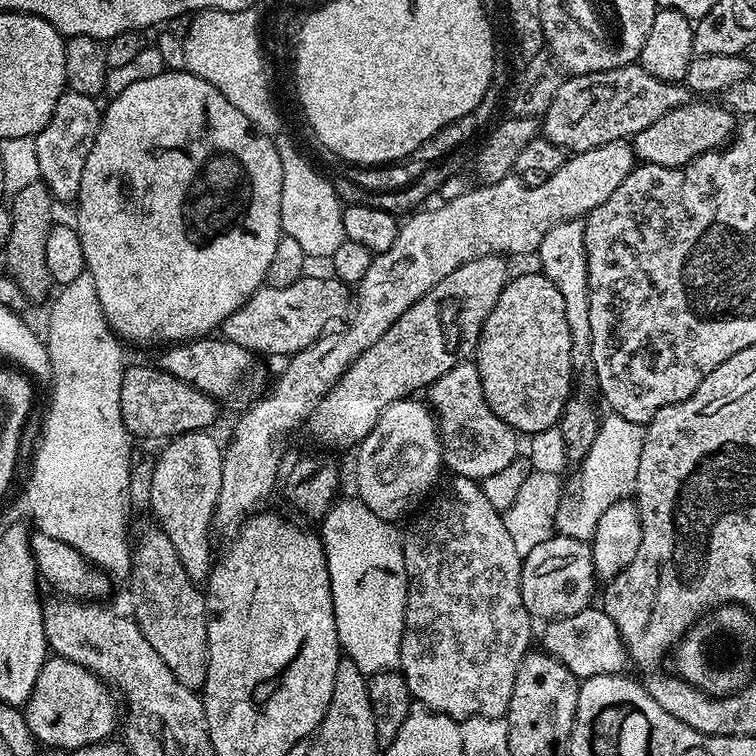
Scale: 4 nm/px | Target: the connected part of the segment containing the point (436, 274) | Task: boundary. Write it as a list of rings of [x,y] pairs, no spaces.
[[[627,139],[606,142],[606,146],[598,146],[594,150],[577,152],[569,155],[564,164],[553,172],[551,176],[543,177],[533,188],[519,184],[515,178],[499,180],[496,184],[484,184],[480,188],[469,187],[460,196],[453,200],[444,200],[441,208],[425,207],[417,210],[400,224],[400,233],[394,238],[394,246],[390,250],[373,255],[370,270],[366,270],[366,278],[362,278],[356,292],[356,317],[349,322],[348,328],[341,332],[325,331],[308,348],[295,353],[287,361],[280,381],[269,390],[249,412],[240,416],[236,429],[232,432],[232,441],[223,449],[224,465],[222,466],[221,492],[215,509],[215,523],[224,528],[235,529],[244,523],[261,507],[260,504],[276,488],[276,475],[280,472],[280,455],[284,452],[284,439],[307,421],[312,409],[340,379],[340,375],[354,363],[406,310],[414,306],[424,295],[446,274],[454,274],[460,264],[477,260],[483,256],[509,254],[508,252],[532,252],[540,247],[542,238],[546,238],[548,231],[555,224],[563,220],[574,220],[587,217],[593,212],[622,182],[632,173],[634,167],[634,153],[632,145]]]

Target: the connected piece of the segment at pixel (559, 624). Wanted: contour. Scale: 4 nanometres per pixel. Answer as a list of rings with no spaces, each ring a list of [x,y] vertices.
[[[589,606],[578,614],[570,614],[561,620],[550,620],[543,625],[543,651],[562,662],[577,678],[620,674],[629,667],[628,651],[624,649],[618,626],[610,622],[603,607]]]

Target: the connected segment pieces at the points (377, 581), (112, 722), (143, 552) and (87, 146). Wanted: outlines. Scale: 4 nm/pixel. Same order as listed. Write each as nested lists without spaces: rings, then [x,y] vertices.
[[[359,498],[353,500],[337,499],[329,508],[327,515],[322,518],[324,532],[322,539],[324,542],[324,552],[328,555],[328,573],[330,574],[330,584],[332,586],[332,601],[334,602],[334,614],[336,615],[336,625],[338,626],[338,638],[343,655],[349,660],[353,660],[366,674],[373,672],[387,672],[395,669],[400,663],[400,647],[402,646],[402,636],[404,634],[404,619],[406,618],[406,602],[408,601],[408,571],[404,565],[404,546],[402,536],[399,531],[395,532],[393,525],[387,520],[378,518],[374,510],[370,510],[364,505],[364,501]]]
[[[53,655],[44,661],[42,670],[38,674],[38,682],[34,682],[34,690],[30,694],[27,704],[23,705],[22,711],[33,736],[43,747],[45,744],[48,748],[71,750],[98,744],[111,737],[108,735],[116,728],[116,704],[118,705],[118,700],[113,689],[109,688],[100,677],[80,664]]]
[[[159,526],[146,529],[137,540],[135,537],[131,554],[130,581],[132,580],[132,596],[136,599],[136,612],[134,611],[136,624],[142,630],[146,642],[150,642],[154,650],[158,650],[158,658],[162,658],[162,662],[170,666],[174,678],[177,678],[182,686],[195,692],[203,689],[205,679],[208,677],[208,621],[210,619],[205,593],[190,578],[190,574],[179,560],[177,550],[174,550],[173,543]]]
[[[65,90],[58,98],[58,106],[54,106],[54,114],[50,118],[50,122],[46,122],[44,129],[41,132],[37,132],[34,137],[38,146],[40,179],[43,180],[45,186],[50,190],[53,201],[68,200],[68,202],[72,202],[75,201],[76,195],[80,192],[80,187],[82,186],[82,166],[86,166],[86,158],[94,146],[96,135],[100,129],[102,108],[101,105],[98,106],[96,103],[97,101],[91,96]]]

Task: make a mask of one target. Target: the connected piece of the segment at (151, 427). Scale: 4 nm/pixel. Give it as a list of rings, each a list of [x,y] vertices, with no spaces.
[[[136,364],[125,367],[120,390],[120,413],[124,429],[133,438],[162,440],[180,436],[186,432],[203,432],[211,429],[216,420],[217,401],[199,388],[190,386],[174,374],[164,372],[158,366]]]

